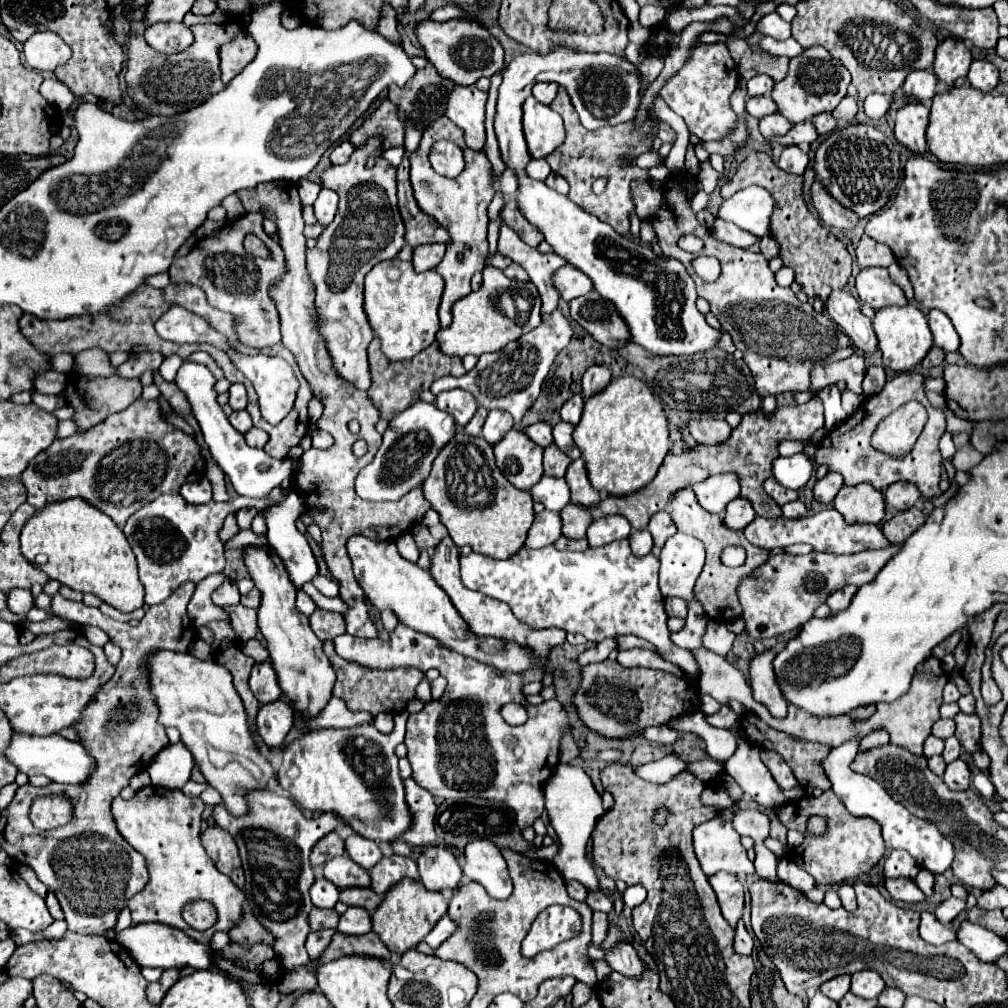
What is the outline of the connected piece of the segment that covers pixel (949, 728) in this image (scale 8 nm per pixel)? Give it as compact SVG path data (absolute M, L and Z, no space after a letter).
M939 719L933 725L933 735L941 737L941 739L947 739L947 737L955 735L955 721L953 719Z

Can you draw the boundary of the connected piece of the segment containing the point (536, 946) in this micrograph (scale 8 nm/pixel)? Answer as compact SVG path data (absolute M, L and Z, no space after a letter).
M551 905L547 907L533 925L521 945L521 955L531 959L545 947L555 947L559 941L567 941L581 929L581 917L571 907Z

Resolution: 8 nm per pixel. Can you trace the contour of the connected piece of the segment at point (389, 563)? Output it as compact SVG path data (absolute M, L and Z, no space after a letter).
M353 535L347 539L347 553L353 561L355 579L363 587L369 603L373 603L379 611L391 609L399 617L399 621L409 625L411 629L433 635L439 641L443 641L445 647L449 647L465 657L493 665L499 671L519 673L519 671L537 667L529 649L525 649L517 643L505 643L501 639L491 639L491 637L487 637L487 639L475 637L469 631L463 617L457 615L447 593L431 579L431 573L421 569L419 565L403 559L393 541L373 541L363 535Z

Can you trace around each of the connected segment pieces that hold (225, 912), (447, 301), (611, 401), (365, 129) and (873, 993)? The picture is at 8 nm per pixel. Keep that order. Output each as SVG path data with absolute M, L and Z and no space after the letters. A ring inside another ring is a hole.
M147 785L139 789L129 801L121 797L113 799L113 817L117 829L133 849L145 855L151 875L147 887L141 893L137 893L133 899L129 899L133 921L163 923L169 927L177 927L183 933L187 933L191 939L207 945L215 931L229 931L239 921L245 895L239 887L231 883L229 877L217 871L217 867L211 863L209 855L205 853L199 841L203 809L205 805L201 797L187 797L177 789L165 789L155 785ZM195 899L207 899L217 907L219 919L207 931L195 931L181 917L183 905Z
M447 117L437 119L423 133L423 139L421 139L417 151L409 157L409 163L411 163L411 185L415 189L415 199L417 199L419 207L427 215L431 215L439 223L443 223L443 227L451 233L451 241L453 241L451 245L447 245L447 253L445 253L443 261L435 267L435 271L445 277L445 291L443 291L443 299L439 305L438 316L441 319L441 327L449 327L451 325L451 315L449 315L451 305L455 303L455 299L463 299L463 295L471 293L471 277L473 277L473 273L483 271L483 263L489 253L487 207L495 195L491 163L483 151L471 151L471 147L465 145L463 131L455 123L451 123ZM437 139L451 139L453 143L463 147L467 165L465 165L465 171L457 179L447 179L433 171L433 167L429 163L429 149Z
M591 365L585 371L583 395L589 399L573 437L583 453L591 485L601 495L627 495L645 487L657 475L671 445L669 423L663 405L641 379L623 375L609 381L611 371L605 365Z
M389 99L381 101L381 105L363 121L363 125L351 133L349 141L355 147L361 147L365 139L375 133L385 137L383 149L397 147L403 143L403 123L397 117L397 107Z
M867 969L867 971L853 973L851 993L865 997L865 999L875 999L883 989L885 989L885 981L875 971Z

